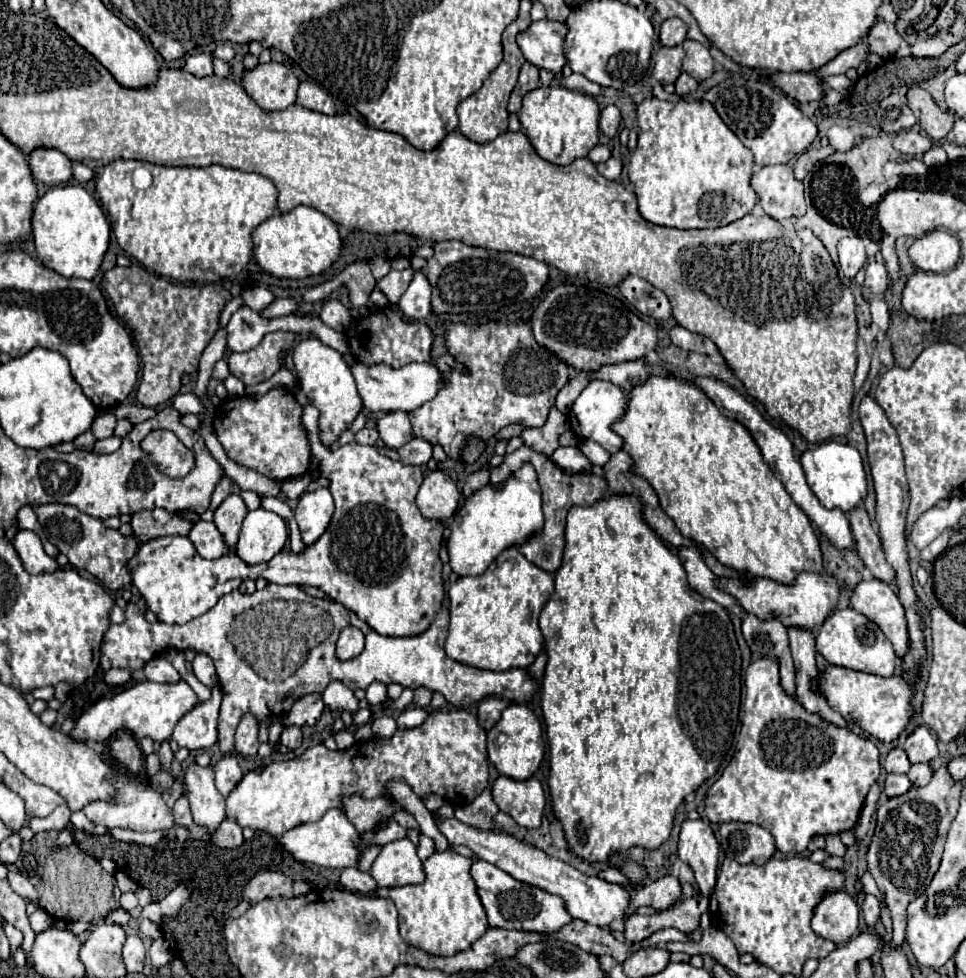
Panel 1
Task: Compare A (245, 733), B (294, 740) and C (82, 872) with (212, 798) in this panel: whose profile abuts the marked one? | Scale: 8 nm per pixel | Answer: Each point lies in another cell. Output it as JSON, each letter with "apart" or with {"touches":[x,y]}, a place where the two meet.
{"A":"apart","B":"apart","C":"apart"}

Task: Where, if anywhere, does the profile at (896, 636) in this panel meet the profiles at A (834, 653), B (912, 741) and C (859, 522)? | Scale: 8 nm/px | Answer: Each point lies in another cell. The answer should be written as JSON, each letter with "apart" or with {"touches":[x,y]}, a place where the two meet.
{"A":{"touches":[878,626]},"B":"apart","C":{"touches":[881,580]}}

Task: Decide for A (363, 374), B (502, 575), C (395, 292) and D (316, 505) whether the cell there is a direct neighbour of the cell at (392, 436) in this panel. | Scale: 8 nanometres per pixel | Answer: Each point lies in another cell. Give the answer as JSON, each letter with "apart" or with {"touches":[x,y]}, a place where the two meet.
{"A":{"touches":[398,411]},"B":"apart","C":"apart","D":"apart"}

